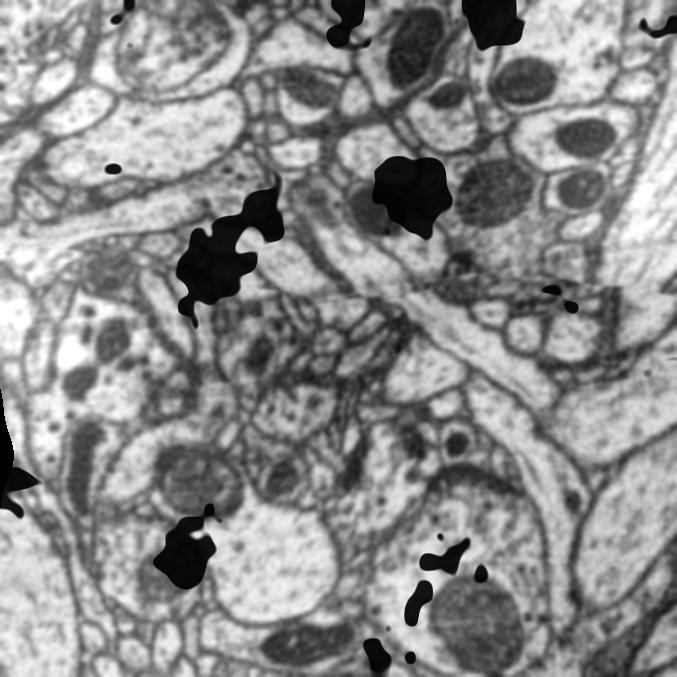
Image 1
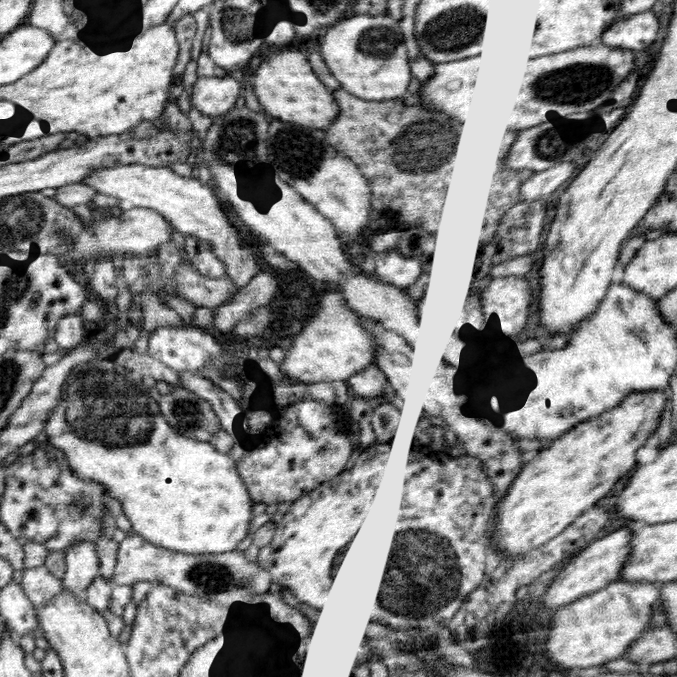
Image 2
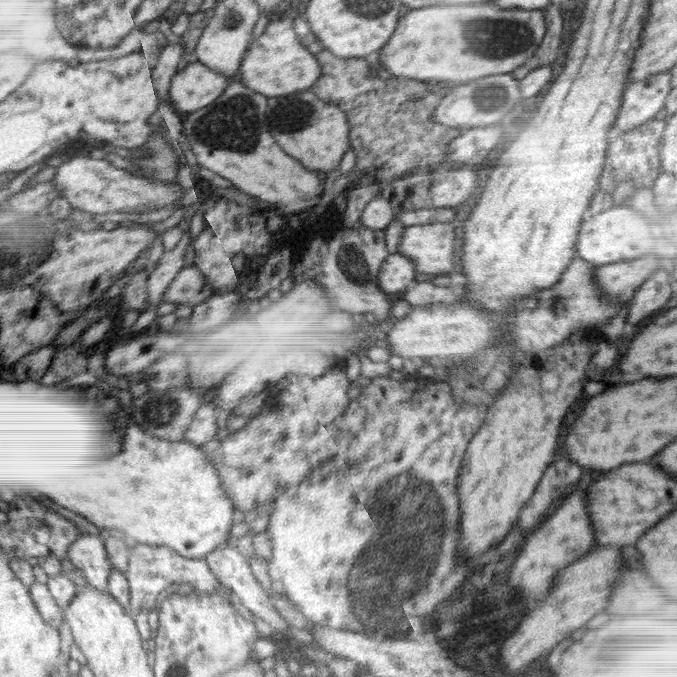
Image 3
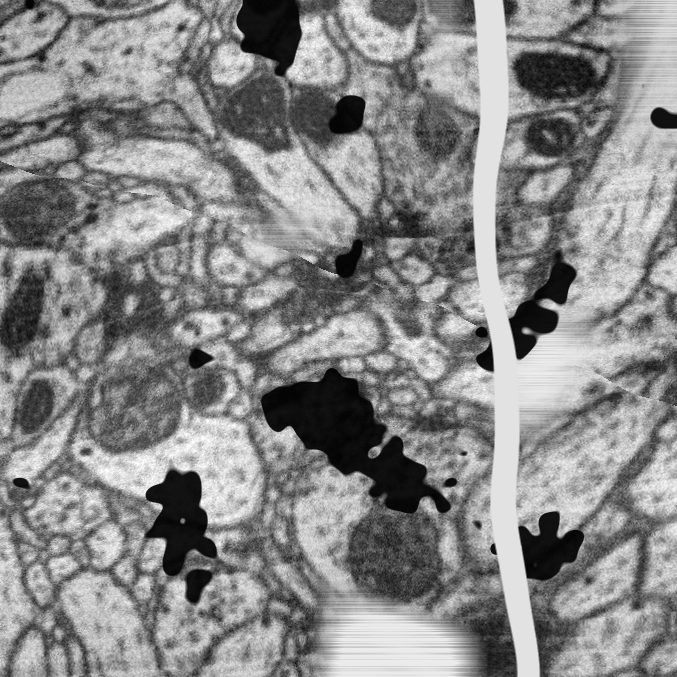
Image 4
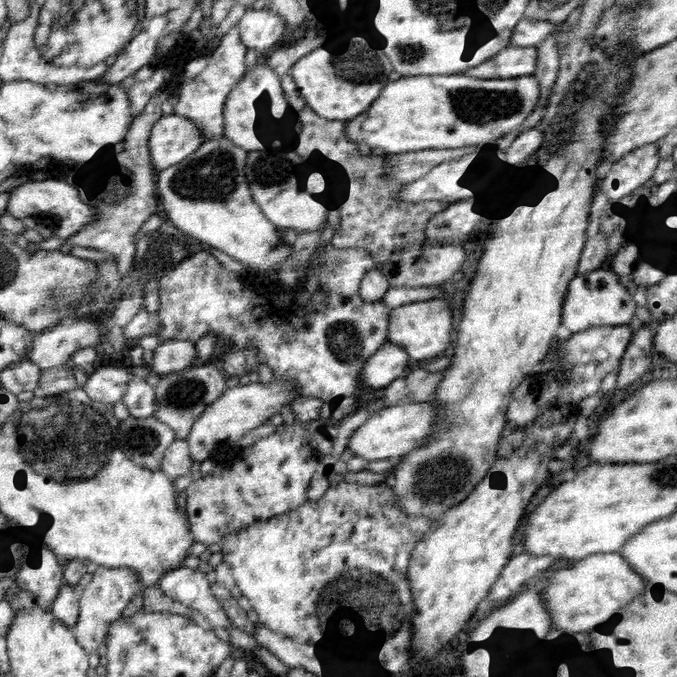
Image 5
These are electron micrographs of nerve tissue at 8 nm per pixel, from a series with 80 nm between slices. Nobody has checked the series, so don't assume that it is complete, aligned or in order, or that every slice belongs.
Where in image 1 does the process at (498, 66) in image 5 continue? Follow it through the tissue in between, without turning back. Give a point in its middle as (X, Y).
(635, 88)

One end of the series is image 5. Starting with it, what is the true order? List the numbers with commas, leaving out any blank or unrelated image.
5, 3, 4, 2, 1

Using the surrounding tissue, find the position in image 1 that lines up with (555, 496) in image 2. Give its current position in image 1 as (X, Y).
(615, 554)

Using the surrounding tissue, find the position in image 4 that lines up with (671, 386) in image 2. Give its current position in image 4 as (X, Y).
(676, 361)

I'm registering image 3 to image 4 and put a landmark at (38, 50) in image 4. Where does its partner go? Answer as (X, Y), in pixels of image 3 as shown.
(13, 94)

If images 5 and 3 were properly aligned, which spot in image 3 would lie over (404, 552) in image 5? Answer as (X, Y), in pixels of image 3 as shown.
(450, 457)

